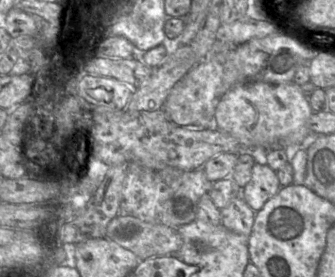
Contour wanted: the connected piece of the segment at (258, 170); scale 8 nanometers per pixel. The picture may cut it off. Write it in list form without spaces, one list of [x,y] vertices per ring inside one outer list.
[[[262,159],[254,164],[250,181],[242,188],[240,196],[255,212],[275,196],[281,185],[276,171],[271,169]]]

